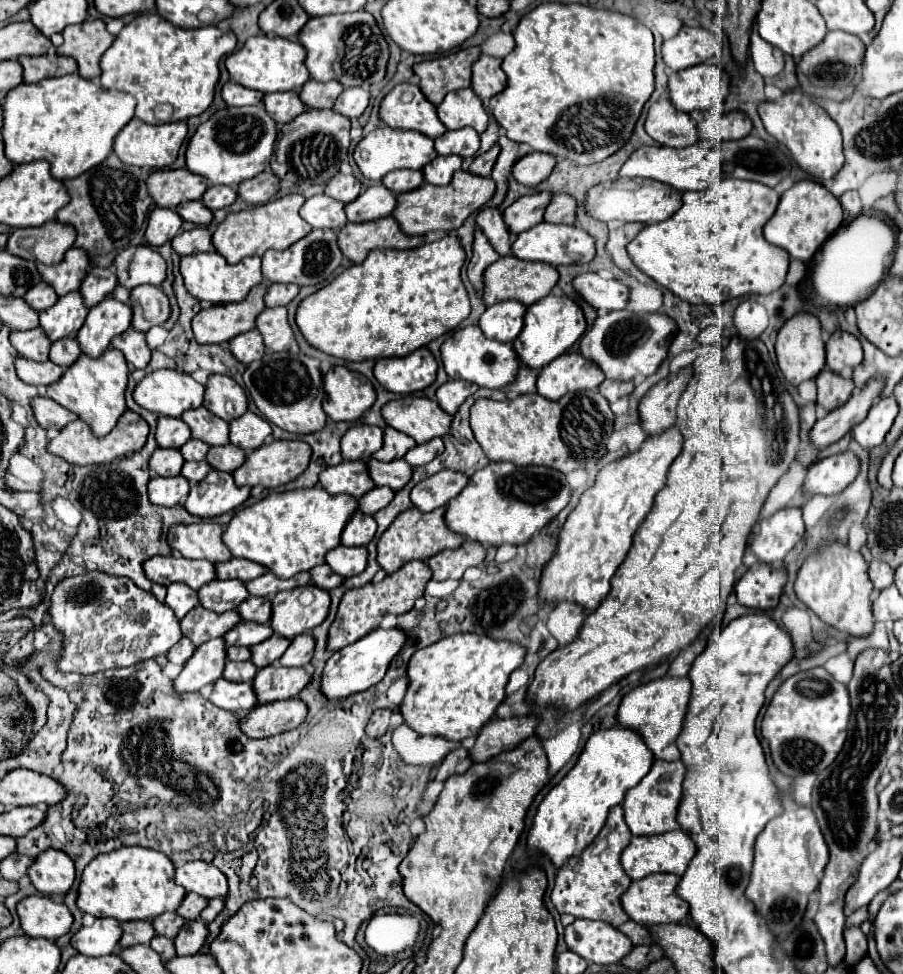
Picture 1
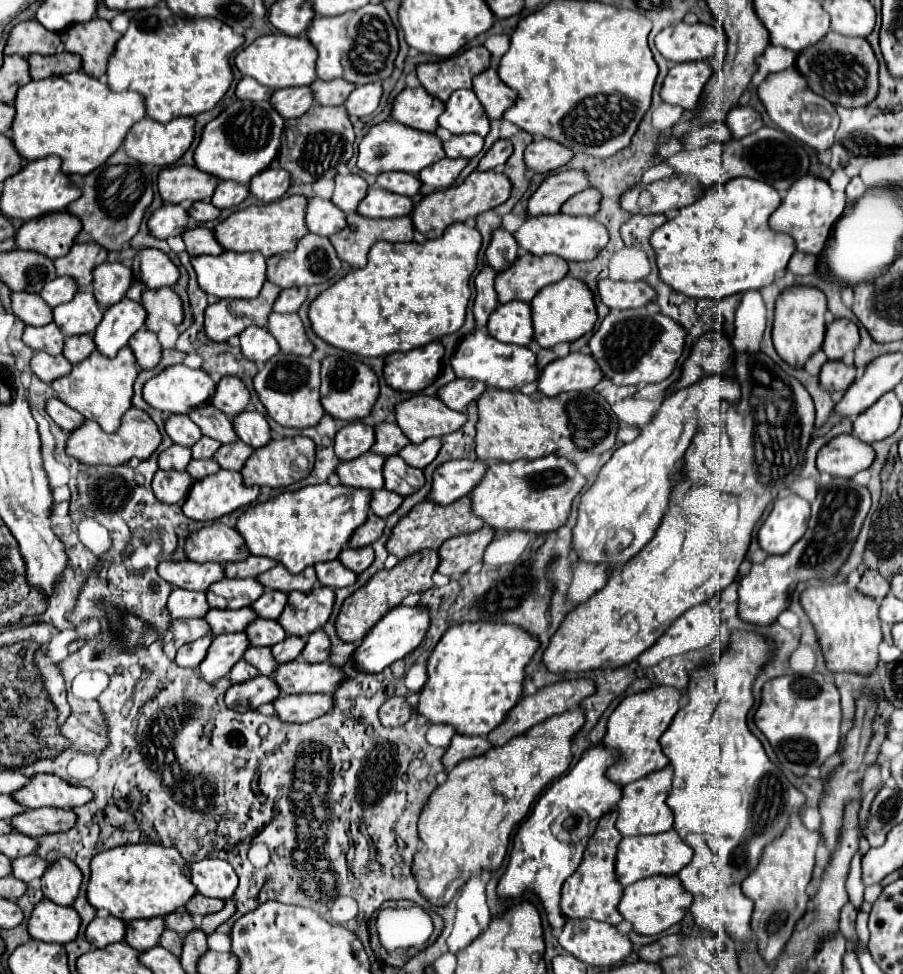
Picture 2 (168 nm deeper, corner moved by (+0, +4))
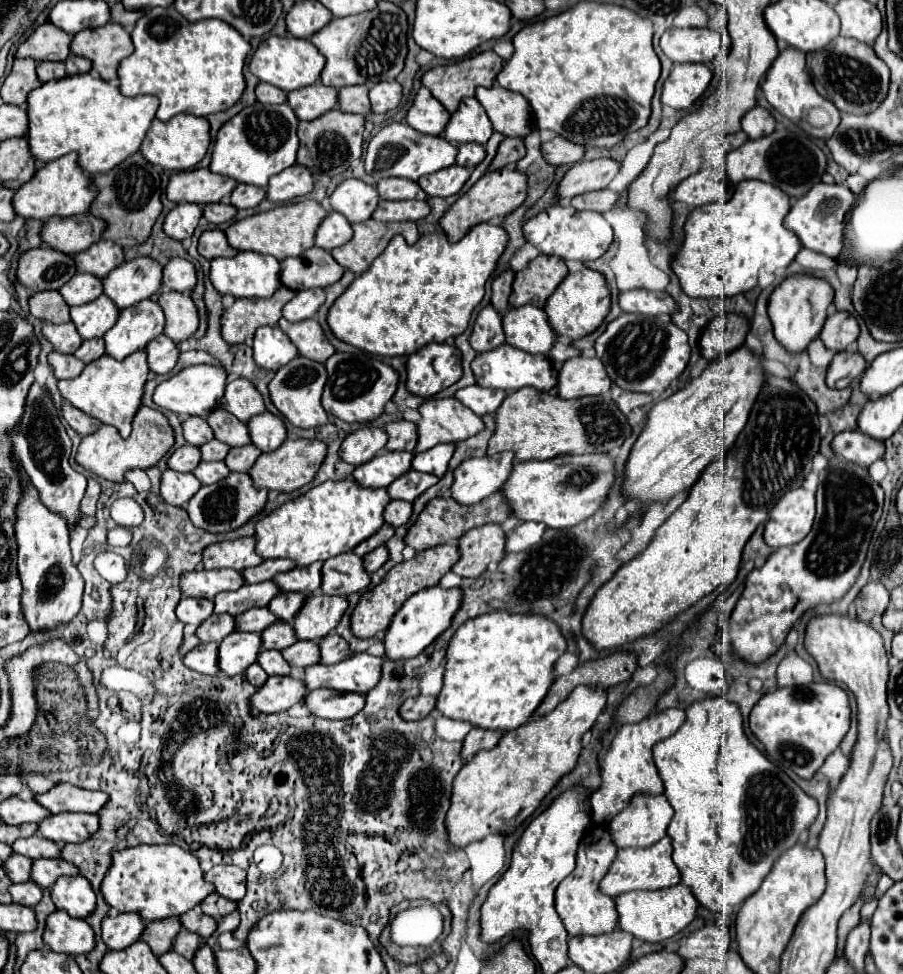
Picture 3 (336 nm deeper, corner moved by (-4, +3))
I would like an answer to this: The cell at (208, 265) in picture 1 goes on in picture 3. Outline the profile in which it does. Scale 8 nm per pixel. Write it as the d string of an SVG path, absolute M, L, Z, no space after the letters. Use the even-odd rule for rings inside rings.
M238 252L232 258L214 258L210 264L210 282L220 294L230 294L234 298L268 298L280 286L280 264L272 256Z

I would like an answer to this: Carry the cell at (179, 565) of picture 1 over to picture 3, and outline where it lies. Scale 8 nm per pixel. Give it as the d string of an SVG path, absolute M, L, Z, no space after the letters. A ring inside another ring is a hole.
M230 568L218 570L192 570L180 576L180 590L184 596L212 600L222 590L238 590L242 586L242 574Z

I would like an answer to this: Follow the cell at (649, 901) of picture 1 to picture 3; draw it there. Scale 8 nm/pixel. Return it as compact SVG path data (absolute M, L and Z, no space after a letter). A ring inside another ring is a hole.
M676 884L662 890L638 890L638 892L620 894L616 898L616 908L620 914L618 928L630 932L634 938L642 942L662 942L684 930L694 920L698 902L688 886Z

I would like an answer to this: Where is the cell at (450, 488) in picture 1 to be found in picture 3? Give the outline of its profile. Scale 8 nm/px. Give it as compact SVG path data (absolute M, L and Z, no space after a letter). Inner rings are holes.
M510 452L494 456L468 458L454 470L454 482L450 494L458 504L478 504L482 498L498 492L506 482L514 464Z

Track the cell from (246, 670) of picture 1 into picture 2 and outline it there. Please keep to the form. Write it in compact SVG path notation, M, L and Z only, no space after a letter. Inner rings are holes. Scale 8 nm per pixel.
M240 659L240 661L234 665L234 669L230 671L230 681L232 681L232 683L244 683L244 681L256 677L256 675L258 675L258 671L256 671L250 663L246 663L244 659Z

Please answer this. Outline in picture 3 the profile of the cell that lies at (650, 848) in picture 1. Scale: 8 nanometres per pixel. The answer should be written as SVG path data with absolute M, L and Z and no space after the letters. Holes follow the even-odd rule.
M664 836L648 848L620 848L616 860L612 862L608 874L600 882L600 890L612 898L630 890L658 890L680 882L680 872L672 860L672 838Z

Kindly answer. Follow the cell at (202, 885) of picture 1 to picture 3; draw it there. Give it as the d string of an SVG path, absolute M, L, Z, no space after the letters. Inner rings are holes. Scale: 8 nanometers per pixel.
M214 866L212 870L204 872L204 880L214 884L216 892L228 900L242 900L246 894L246 872L238 866Z

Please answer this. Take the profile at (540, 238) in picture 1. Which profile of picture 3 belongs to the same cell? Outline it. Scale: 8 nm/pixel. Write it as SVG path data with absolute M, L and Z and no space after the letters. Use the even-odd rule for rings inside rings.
M554 204L546 208L538 216L530 218L522 226L522 232L526 242L536 246L542 254L560 256L562 260L590 262L600 258L612 244L612 226L600 212L578 212L570 204Z

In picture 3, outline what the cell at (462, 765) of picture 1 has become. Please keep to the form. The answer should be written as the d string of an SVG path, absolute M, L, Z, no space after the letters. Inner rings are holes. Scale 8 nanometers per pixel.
M472 728L468 732L468 736L464 738L464 744L462 744L462 750L460 750L462 760L470 760L480 750L496 748L500 738L502 738L502 732L498 732L498 730L478 730L478 728Z

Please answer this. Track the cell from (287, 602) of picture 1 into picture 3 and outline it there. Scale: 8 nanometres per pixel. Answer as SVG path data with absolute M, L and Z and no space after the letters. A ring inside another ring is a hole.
M324 592L308 594L302 610L294 618L296 638L318 642L338 626L346 608L348 608L346 598L326 596Z

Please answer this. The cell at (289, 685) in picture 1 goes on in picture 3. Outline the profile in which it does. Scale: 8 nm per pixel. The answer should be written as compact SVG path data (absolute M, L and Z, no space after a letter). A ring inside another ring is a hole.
M352 654L350 658L332 664L332 666L308 666L304 668L304 686L308 690L314 688L330 688L336 692L354 692L366 694L378 684L380 666L384 658L372 654Z

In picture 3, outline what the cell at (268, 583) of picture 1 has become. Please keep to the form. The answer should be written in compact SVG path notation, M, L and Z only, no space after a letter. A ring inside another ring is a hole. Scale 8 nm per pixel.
M314 562L308 568L292 568L288 572L276 574L272 582L282 590L282 592L302 592L302 594L312 594L320 588L320 574L322 562Z

